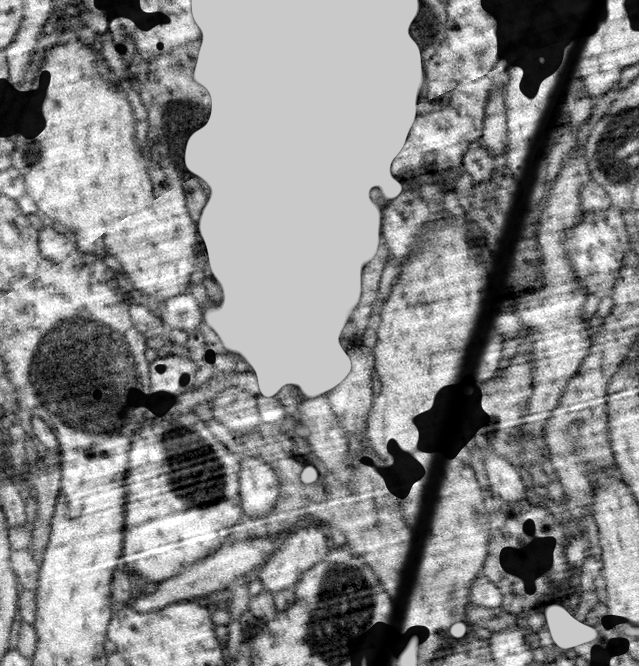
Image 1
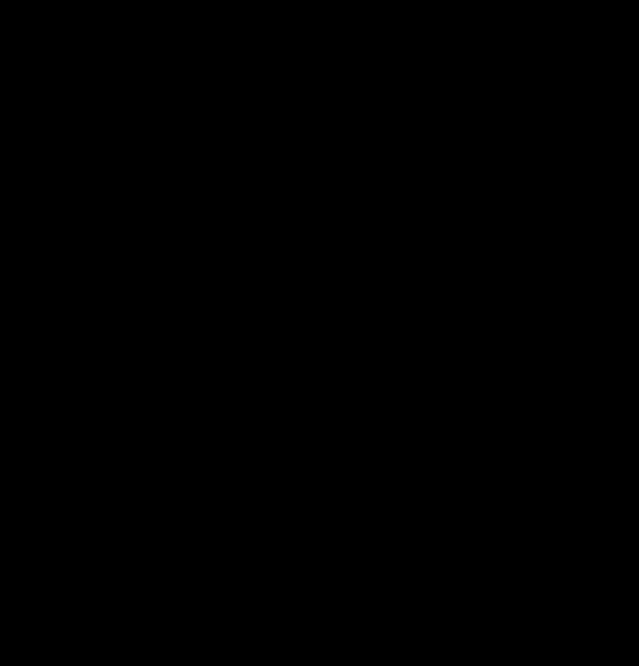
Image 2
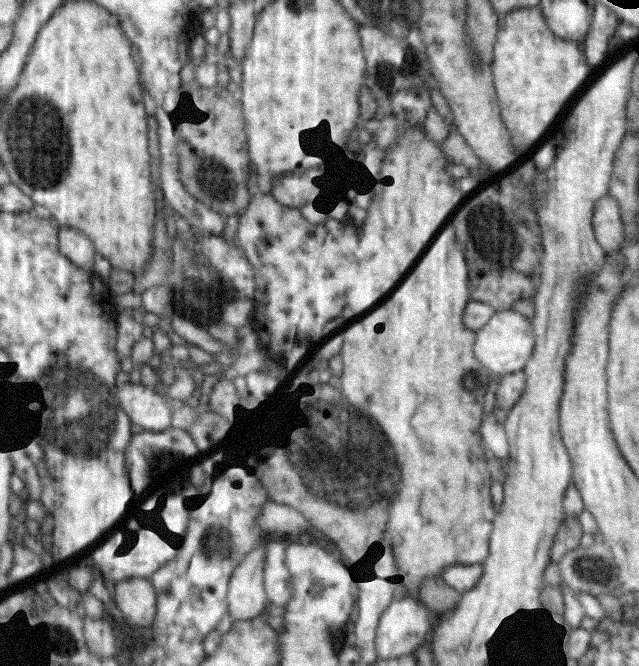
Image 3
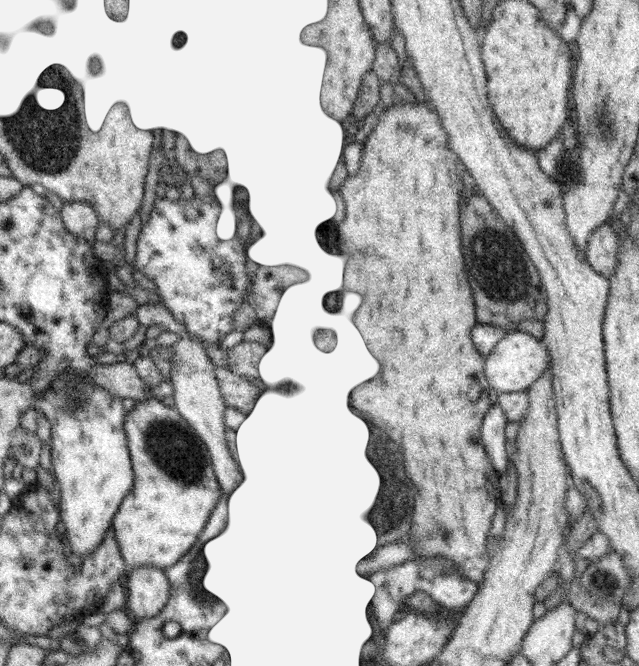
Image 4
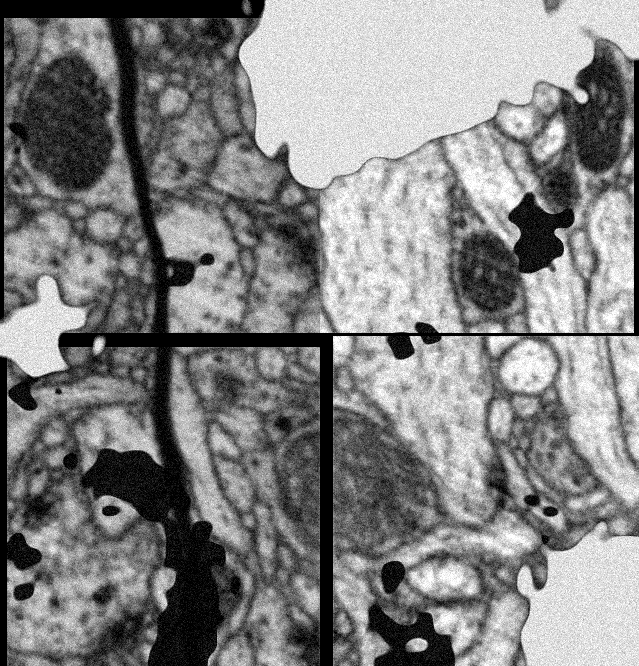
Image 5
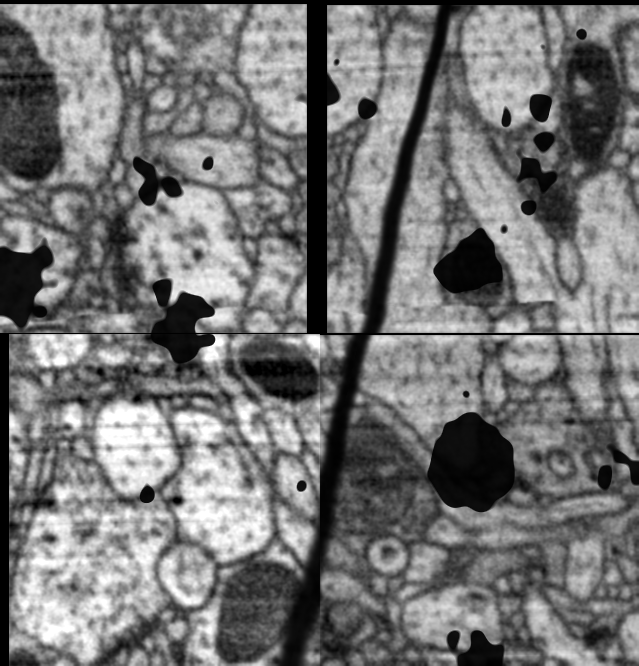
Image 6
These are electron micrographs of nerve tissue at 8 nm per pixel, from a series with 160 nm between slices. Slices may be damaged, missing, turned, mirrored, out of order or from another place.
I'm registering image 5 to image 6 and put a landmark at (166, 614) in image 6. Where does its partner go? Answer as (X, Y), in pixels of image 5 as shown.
(150, 620)

